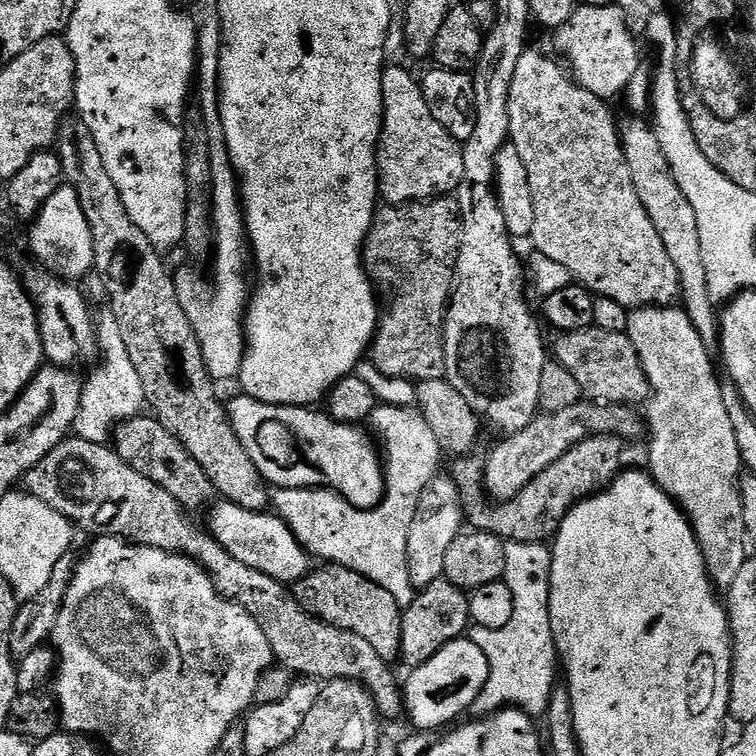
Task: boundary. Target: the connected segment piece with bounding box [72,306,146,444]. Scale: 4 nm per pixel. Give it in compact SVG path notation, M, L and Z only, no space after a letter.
M104 306L104 309L98 312L95 321L106 364L104 369L94 373L89 380L83 381L84 389L72 423L72 432L86 442L108 444L111 441L112 431L114 436L118 426L134 416L141 415L143 408L140 407L145 407L146 401L142 390L142 378L138 378L138 370L134 370L134 362L130 362L130 353L126 351L122 330L118 330L118 318L114 318L111 307Z

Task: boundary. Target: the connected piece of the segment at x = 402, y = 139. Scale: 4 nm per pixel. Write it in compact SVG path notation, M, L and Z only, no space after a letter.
M385 67L382 78L382 94L384 95L384 125L380 131L380 146L376 150L376 171L378 173L378 192L384 196L389 205L399 206L413 202L423 202L447 197L464 180L466 157L461 141L449 136L448 132L430 114L430 106L426 106L424 89L421 81L416 80L404 68Z

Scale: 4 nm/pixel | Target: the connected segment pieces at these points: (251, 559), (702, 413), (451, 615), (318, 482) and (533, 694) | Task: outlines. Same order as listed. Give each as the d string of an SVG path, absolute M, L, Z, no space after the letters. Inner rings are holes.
M227 502L217 503L211 512L212 536L231 556L238 558L238 562L246 562L246 566L262 570L262 574L279 580L285 586L295 585L307 577L310 571L310 553L279 515L268 516L267 511L251 512L242 506Z
M680 306L631 309L626 334L638 354L640 365L644 367L644 376L648 379L650 389L647 397L648 428L652 431L647 465L650 475L656 485L684 509L684 515L696 532L696 540L700 543L708 566L708 575L717 589L727 590L750 558L750 541L744 517L744 499L740 497L742 461L738 438L734 438L734 426L722 402L720 376L712 369L712 360L708 357L711 356L710 349L704 345L694 322L690 322L687 312Z
M438 579L429 584L427 588L417 591L416 599L413 600L409 608L403 609L404 621L402 622L402 642L400 643L400 655L403 663L408 663L407 667L413 669L420 664L425 664L442 646L446 646L451 640L459 640L469 631L470 617L468 614L468 596L461 589L456 588L446 579Z
M237 394L230 400L232 425L254 466L276 488L330 488L356 508L377 508L386 485L382 456L367 431L339 424L312 406L267 404ZM368 436L369 440L368 441Z
M509 540L504 545L506 570L504 584L514 594L514 618L502 626L502 630L486 630L473 627L470 638L486 654L490 674L486 686L472 704L471 715L476 718L490 716L505 706L519 708L533 718L543 717L552 701L556 684L556 660L558 649L550 630L550 574L552 573L552 549L547 543L527 544Z

